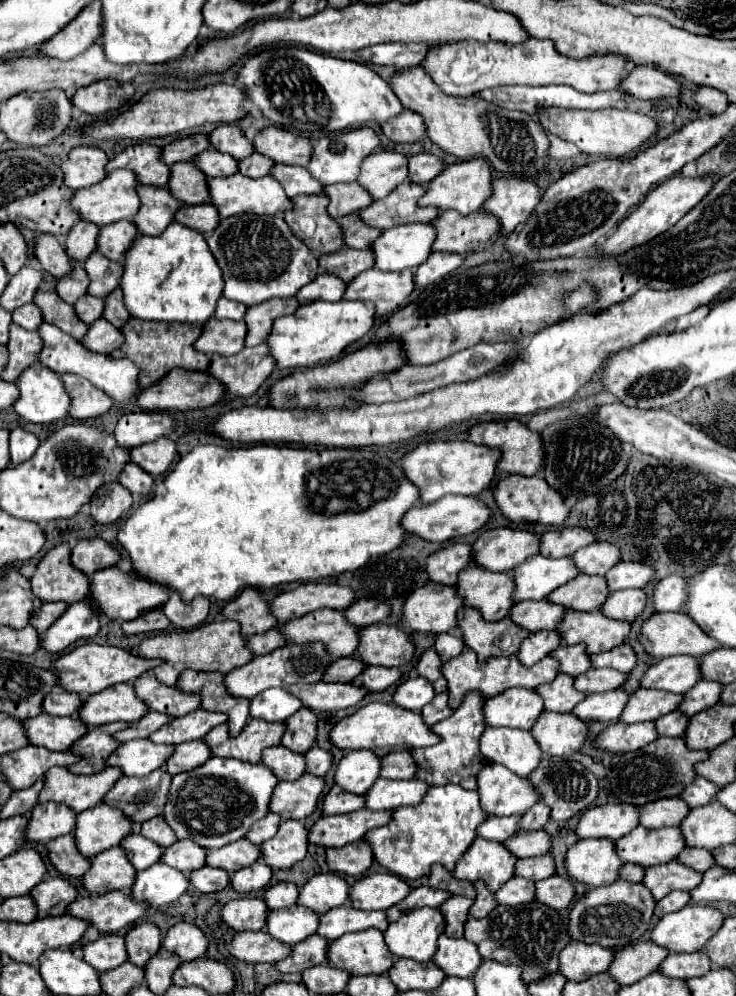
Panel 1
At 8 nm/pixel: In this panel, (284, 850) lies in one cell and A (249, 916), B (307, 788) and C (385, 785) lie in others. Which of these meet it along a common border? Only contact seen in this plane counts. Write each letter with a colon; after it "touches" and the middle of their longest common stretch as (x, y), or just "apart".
A: apart
B: touches (293, 818)
C: apart

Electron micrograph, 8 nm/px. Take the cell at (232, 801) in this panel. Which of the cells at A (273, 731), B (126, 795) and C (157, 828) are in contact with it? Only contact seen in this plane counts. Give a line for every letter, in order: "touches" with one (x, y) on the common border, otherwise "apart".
A: touches (237, 759)
B: touches (166, 795)
C: touches (170, 826)

